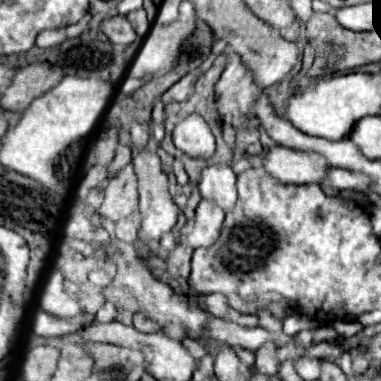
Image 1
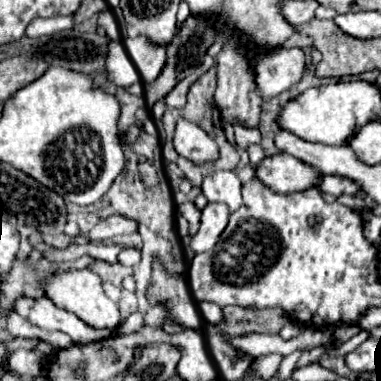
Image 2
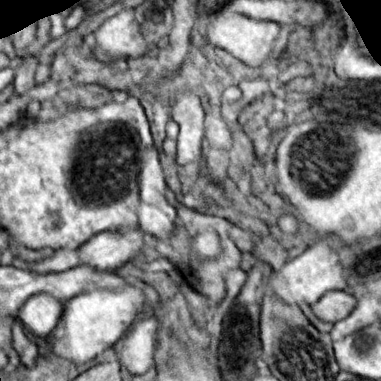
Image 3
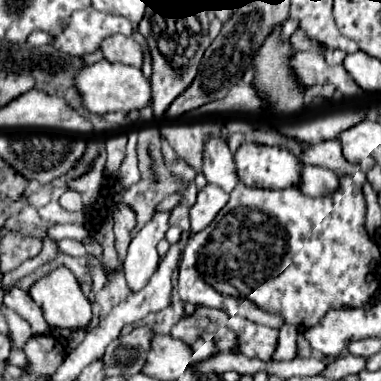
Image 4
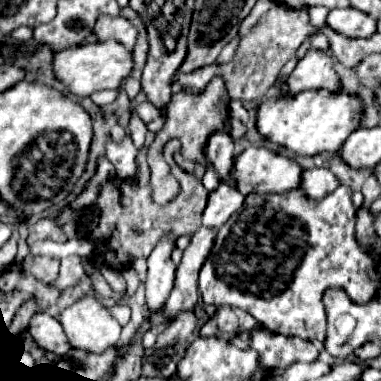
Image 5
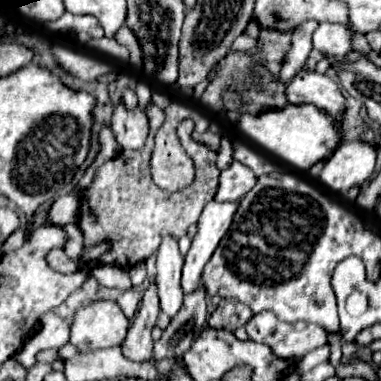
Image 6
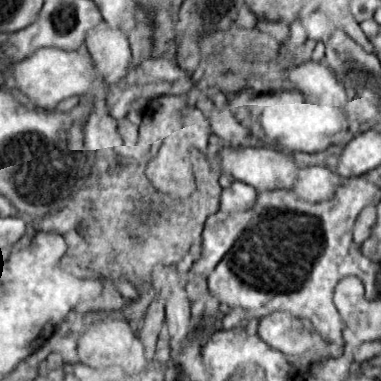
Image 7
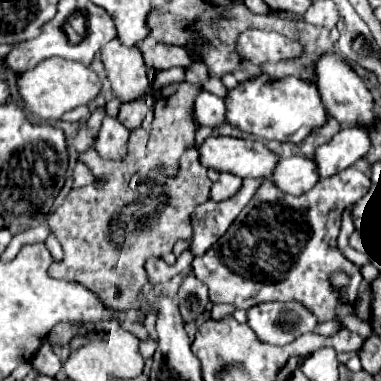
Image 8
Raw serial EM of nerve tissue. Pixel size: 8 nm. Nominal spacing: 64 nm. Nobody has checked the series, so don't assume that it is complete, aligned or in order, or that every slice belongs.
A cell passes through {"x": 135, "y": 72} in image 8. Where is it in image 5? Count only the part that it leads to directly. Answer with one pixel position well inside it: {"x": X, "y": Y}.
{"x": 108, "y": 28}

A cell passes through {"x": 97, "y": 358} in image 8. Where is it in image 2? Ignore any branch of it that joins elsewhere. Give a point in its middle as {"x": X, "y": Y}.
{"x": 79, "y": 291}

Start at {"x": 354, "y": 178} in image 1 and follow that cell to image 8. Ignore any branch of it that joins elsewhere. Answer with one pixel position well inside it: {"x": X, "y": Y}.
{"x": 296, "y": 176}

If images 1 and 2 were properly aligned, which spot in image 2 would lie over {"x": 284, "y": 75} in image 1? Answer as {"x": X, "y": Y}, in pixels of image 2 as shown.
{"x": 285, "y": 83}

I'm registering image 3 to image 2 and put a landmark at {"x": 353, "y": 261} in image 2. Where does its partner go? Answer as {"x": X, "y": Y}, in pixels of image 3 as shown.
{"x": 4, "y": 202}

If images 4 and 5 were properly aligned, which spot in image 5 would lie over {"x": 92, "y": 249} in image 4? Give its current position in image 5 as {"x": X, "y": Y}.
{"x": 110, "y": 264}

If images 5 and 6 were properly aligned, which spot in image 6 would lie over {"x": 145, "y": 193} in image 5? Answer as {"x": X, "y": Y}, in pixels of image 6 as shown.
{"x": 155, "y": 178}

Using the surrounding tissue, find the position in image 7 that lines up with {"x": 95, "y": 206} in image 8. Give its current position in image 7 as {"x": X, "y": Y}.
{"x": 109, "y": 193}

